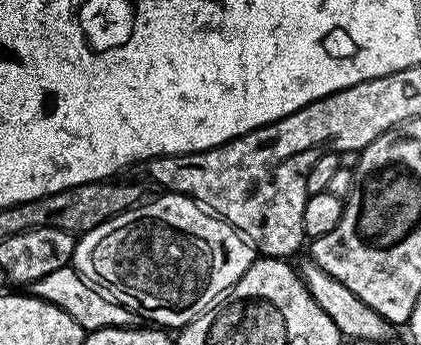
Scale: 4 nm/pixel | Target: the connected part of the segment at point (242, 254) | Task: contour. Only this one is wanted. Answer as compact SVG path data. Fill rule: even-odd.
M165 192L162 195L154 202L142 201L94 230L84 231L77 238L72 265L90 284L114 298L138 319L161 328L180 328L208 310L239 281L255 261L255 251L230 222L223 221L185 194Z

